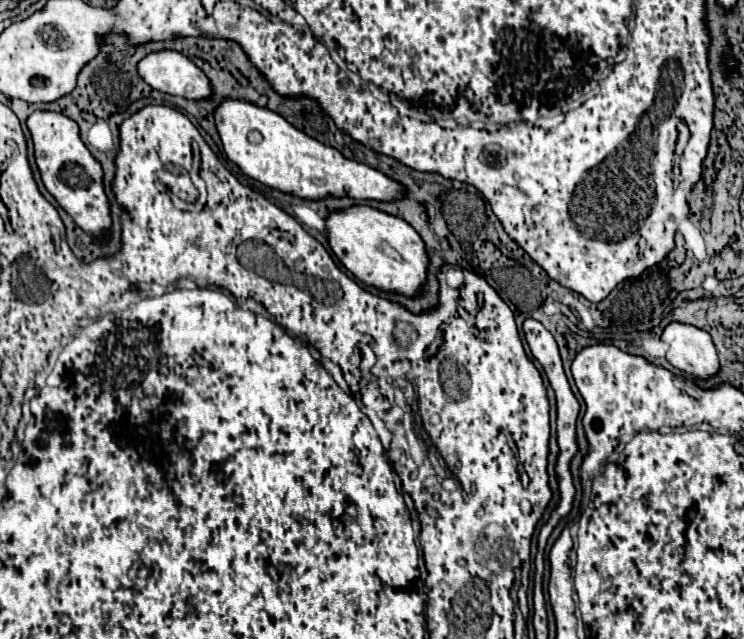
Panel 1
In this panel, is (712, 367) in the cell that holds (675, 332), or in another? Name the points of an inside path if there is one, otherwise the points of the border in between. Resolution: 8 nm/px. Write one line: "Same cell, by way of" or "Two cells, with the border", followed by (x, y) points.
Same cell, by way of (690, 355)

